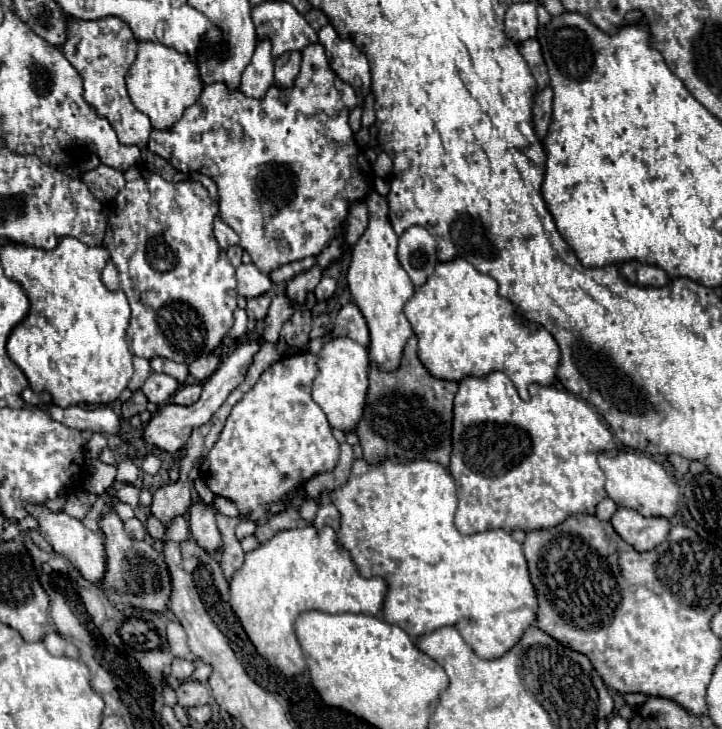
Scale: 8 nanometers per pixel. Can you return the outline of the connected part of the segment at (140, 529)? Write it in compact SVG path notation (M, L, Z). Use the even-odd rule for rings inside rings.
M136 517L128 519L124 525L126 525L126 533L128 533L132 539L144 539L144 537L146 537L146 529L144 529L142 521L138 521Z

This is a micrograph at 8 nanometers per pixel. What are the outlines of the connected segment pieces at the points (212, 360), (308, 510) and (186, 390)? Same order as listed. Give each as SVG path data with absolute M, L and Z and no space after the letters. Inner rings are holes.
M212 353L202 355L196 361L188 363L188 373L198 381L206 381L218 369L218 365L220 365L220 359L216 355L212 355Z
M308 499L308 501L304 501L302 507L300 507L300 515L302 515L302 519L310 523L310 521L314 519L314 515L316 515L316 507L318 507L318 501L316 501L316 499Z
M194 383L194 385L184 385L180 387L174 397L172 397L172 403L178 403L178 405L192 405L200 399L200 393L202 393L202 385Z

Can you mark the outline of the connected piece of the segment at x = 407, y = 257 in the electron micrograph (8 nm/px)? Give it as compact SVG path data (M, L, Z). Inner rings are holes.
M420 225L406 229L398 239L398 261L416 287L424 285L438 263L436 239Z

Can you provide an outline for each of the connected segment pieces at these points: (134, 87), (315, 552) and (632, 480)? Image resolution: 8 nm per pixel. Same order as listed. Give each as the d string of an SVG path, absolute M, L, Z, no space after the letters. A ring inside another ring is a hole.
M152 41L138 43L136 61L130 65L126 75L126 87L134 107L150 117L154 129L170 129L204 89L198 67L184 53Z
M306 525L302 529L288 529L276 533L268 543L260 545L246 555L242 569L238 569L230 581L230 605L238 615L246 635L254 643L256 651L284 675L300 675L306 671L306 659L300 649L300 643L294 633L294 621L300 613L316 609L324 613L370 613L374 617L382 615L382 603L386 597L388 585L382 577L362 577L352 561L348 549L338 545L336 531L332 527L314 529Z
M622 451L616 457L598 457L598 465L606 475L606 493L618 507L634 509L642 517L674 517L678 511L680 491L678 485L668 477L666 469L642 453Z

